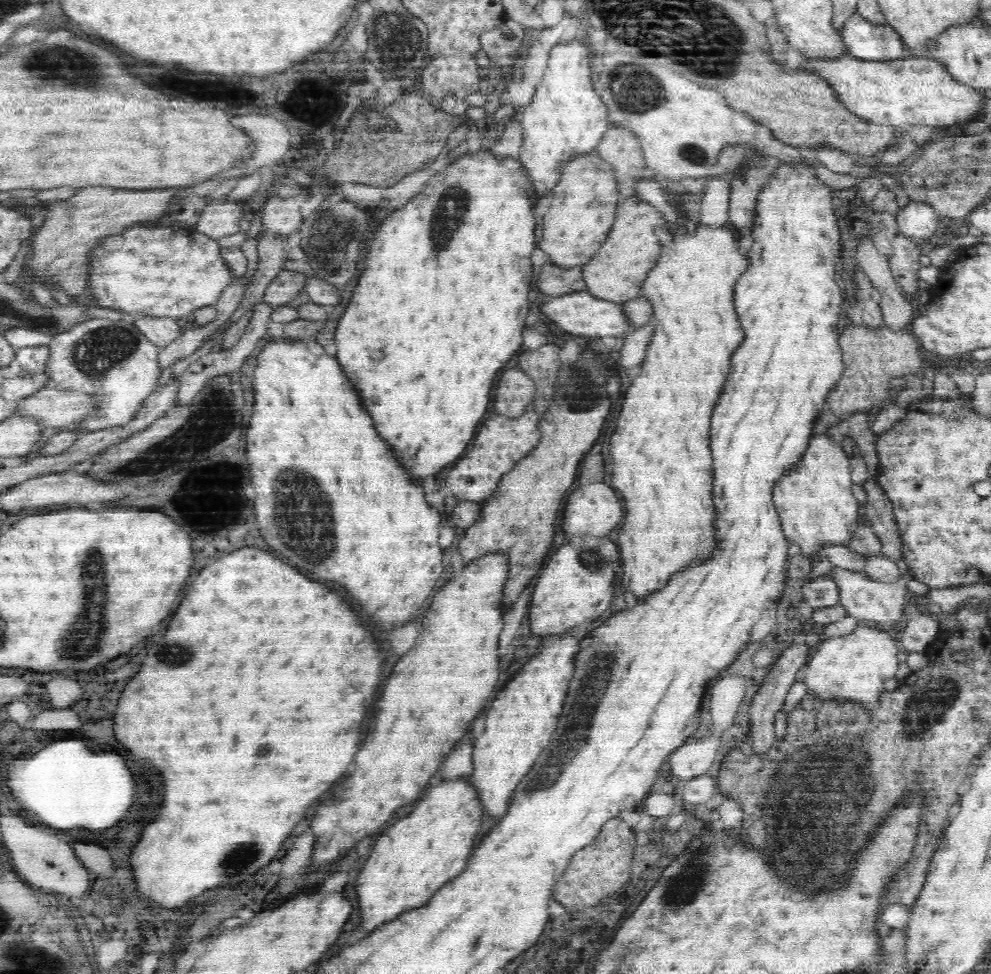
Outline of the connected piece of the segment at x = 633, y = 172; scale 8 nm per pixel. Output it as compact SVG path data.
M618 122L604 131L597 144L597 151L602 159L608 161L616 171L621 198L637 192L637 184L649 176L643 148L638 134Z

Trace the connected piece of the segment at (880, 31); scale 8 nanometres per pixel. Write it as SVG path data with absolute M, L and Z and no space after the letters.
M859 13L850 16L840 31L849 56L870 61L896 61L905 58L904 45L894 29L870 23Z

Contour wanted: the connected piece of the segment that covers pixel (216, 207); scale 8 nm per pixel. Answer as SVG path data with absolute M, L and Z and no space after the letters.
M227 199L216 200L204 207L194 228L212 238L222 238L239 232L240 219L248 217L244 205Z

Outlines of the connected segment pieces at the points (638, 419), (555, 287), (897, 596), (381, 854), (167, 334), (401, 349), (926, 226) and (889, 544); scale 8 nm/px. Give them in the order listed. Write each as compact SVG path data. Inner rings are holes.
M700 226L696 234L676 239L675 249L661 249L656 266L648 273L639 294L653 302L654 342L649 346L642 374L626 392L624 406L618 416L618 428L612 434L612 486L622 492L626 516L620 534L620 554L624 566L622 588L632 592L636 600L646 600L668 586L678 572L702 566L718 548L716 516L712 500L714 462L710 450L712 412L724 394L730 362L745 339L743 326L734 306L735 286L746 272L749 262L737 250L736 239L729 227L710 229Z
M548 260L541 268L537 286L545 296L550 298L576 291L586 291L587 284L583 279L583 265L558 266Z
M834 568L829 576L832 576L838 583L840 605L846 608L850 617L857 618L864 624L880 628L884 632L896 636L900 627L898 622L902 620L904 600L906 600L906 583L914 580L912 570L908 569L906 573L901 575L900 580L895 583L878 582L867 575L852 573L838 568Z
M466 778L442 780L428 788L414 810L390 824L376 838L370 858L360 872L358 898L364 926L374 930L378 924L416 908L432 896L444 882L460 874L474 848L474 836L482 824L484 808L479 790Z
M139 314L134 323L146 335L146 338L159 349L168 346L180 334L181 327L172 316Z
M481 148L474 154L468 154L468 149L454 162L446 164L444 168L436 170L430 174L430 178L420 188L404 206L400 206L384 220L386 224L376 232L374 242L370 246L370 252L366 256L366 266L360 276L360 280L354 288L354 294L350 298L350 304L345 309L339 320L340 326L336 334L336 346L338 346L338 360L348 370L348 378L352 378L354 386L360 390L364 398L364 406L374 416L376 430L380 430L380 436L384 436L392 446L396 448L396 454L400 454L400 460L412 470L416 478L434 474L436 470L442 470L448 462L456 460L468 442L472 440L478 422L482 420L482 414L486 412L486 404L490 400L490 386L494 382L494 376L499 374L500 368L516 354L522 350L524 320L530 310L530 292L532 292L532 252L536 247L534 234L534 214L536 214L536 202L539 196L534 182L528 174L528 169L524 163L514 157L498 157L493 154L492 149ZM382 352L384 356L380 360L374 360L374 354Z
M911 200L898 208L896 222L900 234L907 237L930 237L937 228L939 216L931 203Z
M875 479L863 484L867 493L866 515L874 534L882 541L884 556L896 561L903 556L903 540L890 498Z

